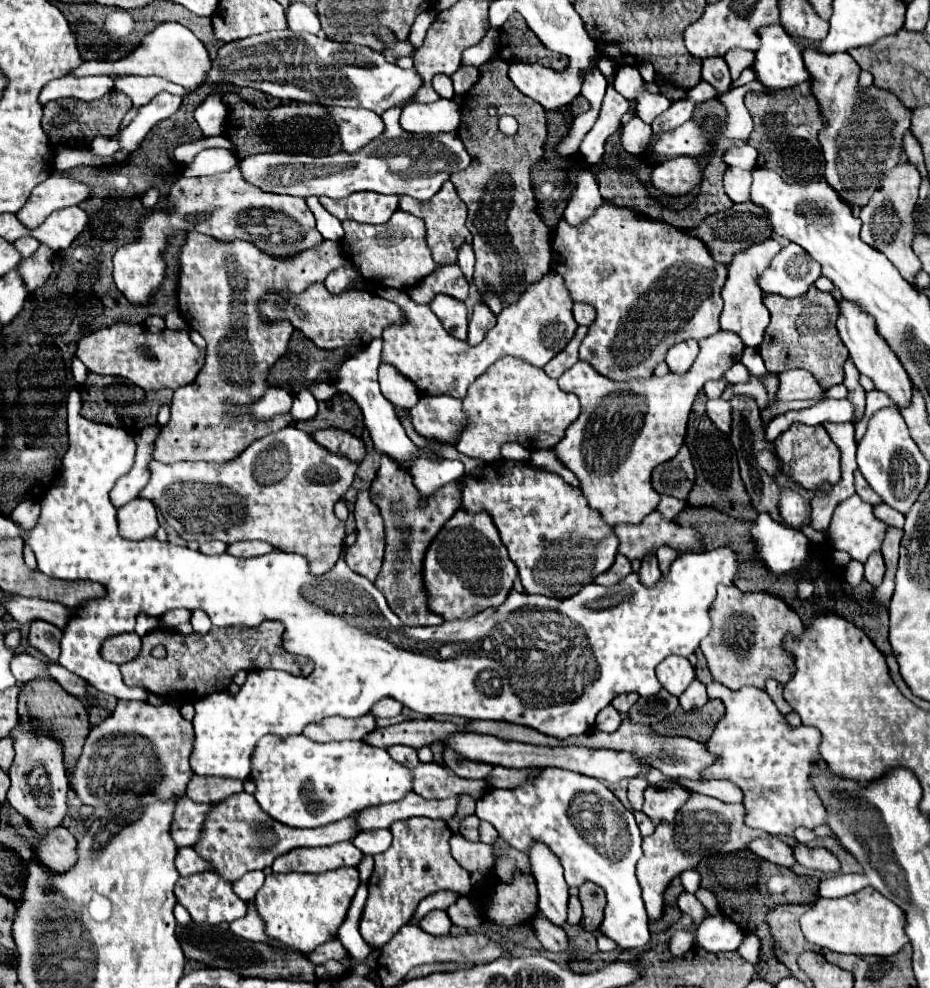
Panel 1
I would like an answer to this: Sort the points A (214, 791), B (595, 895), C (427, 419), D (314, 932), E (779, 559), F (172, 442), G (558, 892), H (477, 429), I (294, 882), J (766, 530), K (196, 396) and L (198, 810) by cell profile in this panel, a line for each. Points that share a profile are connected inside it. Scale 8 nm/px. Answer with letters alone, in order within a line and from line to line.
A
B
C
D I
E J
F K
G
H
L

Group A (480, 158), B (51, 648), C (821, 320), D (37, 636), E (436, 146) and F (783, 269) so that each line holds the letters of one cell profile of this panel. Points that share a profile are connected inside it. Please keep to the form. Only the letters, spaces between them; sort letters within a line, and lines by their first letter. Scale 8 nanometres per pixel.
A
B D
C
E
F

